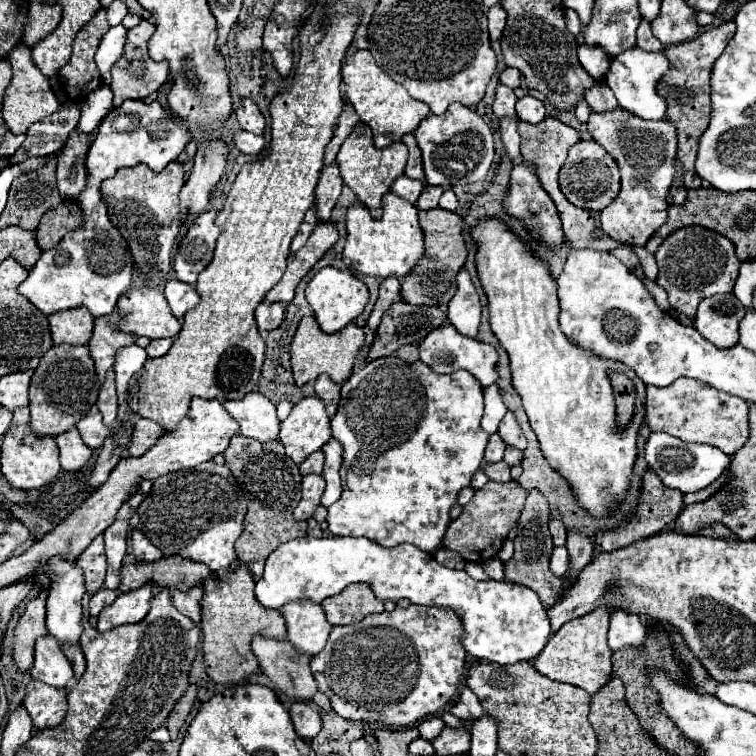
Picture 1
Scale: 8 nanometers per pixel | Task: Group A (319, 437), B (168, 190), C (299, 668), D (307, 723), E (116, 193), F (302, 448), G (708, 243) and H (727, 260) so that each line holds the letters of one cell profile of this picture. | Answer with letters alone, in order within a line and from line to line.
A F
B E
C
D
G H

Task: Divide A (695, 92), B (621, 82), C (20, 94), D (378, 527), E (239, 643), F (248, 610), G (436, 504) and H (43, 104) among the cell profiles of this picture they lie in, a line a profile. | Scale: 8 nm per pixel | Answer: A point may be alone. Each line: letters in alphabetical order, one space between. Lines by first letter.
A
B
C H
D G
E F

